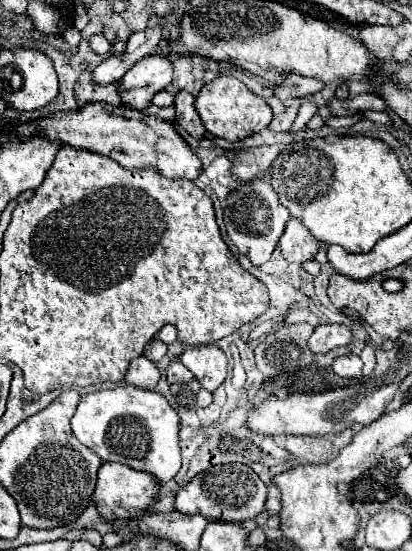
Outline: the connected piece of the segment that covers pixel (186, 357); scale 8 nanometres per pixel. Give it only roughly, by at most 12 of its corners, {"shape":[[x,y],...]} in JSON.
{"shape":[[190,347],[180,361],[210,393],[226,379],[226,355]]}

